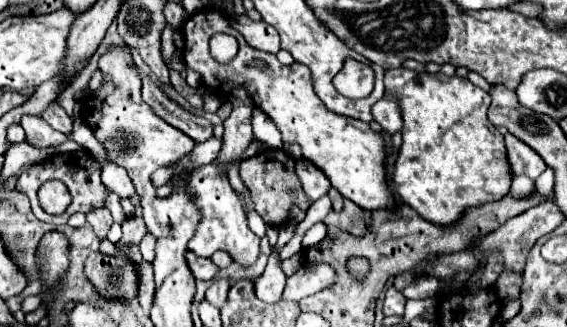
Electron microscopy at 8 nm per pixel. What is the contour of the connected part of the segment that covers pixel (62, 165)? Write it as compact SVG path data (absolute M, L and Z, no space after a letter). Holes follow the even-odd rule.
M78 151L78 153L64 153L64 155L52 155L48 157L46 161L40 161L40 163L34 163L28 171L22 171L22 175L18 177L18 183L16 183L16 191L20 193L26 193L30 197L30 203L32 203L32 209L34 209L34 215L40 219L40 221L46 221L46 223L54 223L54 225L64 225L68 221L68 217L76 211L80 213L88 213L92 207L102 207L104 205L104 197L106 197L106 189L100 181L100 167L96 163L96 159L90 155L90 151ZM50 179L58 179L62 181L70 195L72 195L72 203L68 205L68 209L62 213L62 215L48 215L44 211L44 207L40 205L38 201L38 189L42 183L50 181Z

